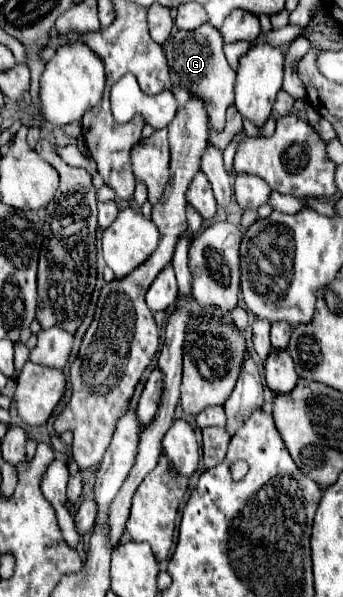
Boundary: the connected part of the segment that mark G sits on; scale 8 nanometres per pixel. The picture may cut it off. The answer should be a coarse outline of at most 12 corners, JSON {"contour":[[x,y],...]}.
{"contour":[[208,22],[164,44],[172,88],[202,96],[224,128],[236,70]]}

